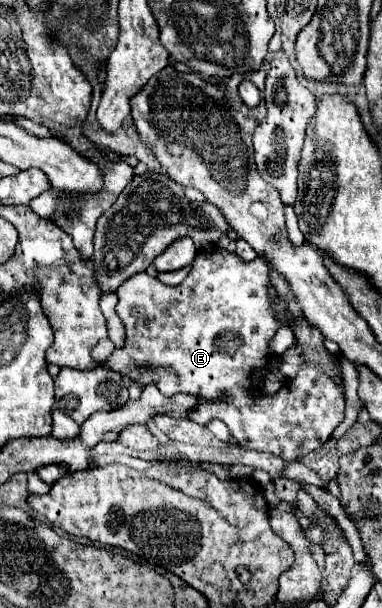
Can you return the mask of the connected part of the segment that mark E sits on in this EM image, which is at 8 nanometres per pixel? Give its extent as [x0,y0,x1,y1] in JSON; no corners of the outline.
[106,245,344,463]

